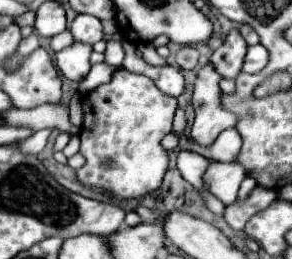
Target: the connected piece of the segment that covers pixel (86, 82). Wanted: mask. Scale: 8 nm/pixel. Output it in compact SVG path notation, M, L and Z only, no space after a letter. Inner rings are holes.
M99 63L99 65L93 65L89 75L83 79L83 83L79 83L79 93L87 93L89 89L95 89L103 83L109 83L111 81L111 75L117 71L119 67L111 67L107 63Z

